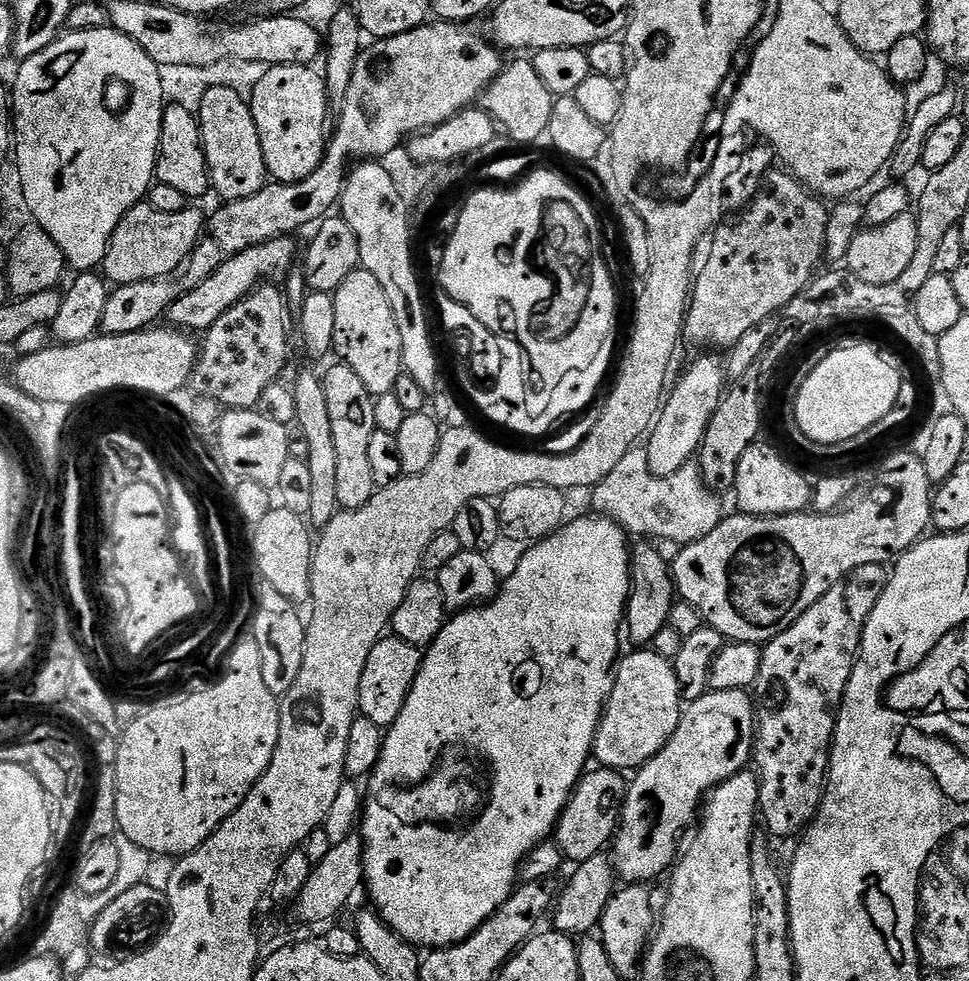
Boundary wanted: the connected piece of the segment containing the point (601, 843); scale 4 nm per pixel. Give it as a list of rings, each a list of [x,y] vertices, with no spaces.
[[[603,766],[593,767],[581,776],[554,833],[555,842],[564,852],[565,861],[572,863],[573,860],[573,865],[582,865],[586,858],[601,855],[604,847],[613,843],[620,823],[620,809],[624,807],[624,795],[628,793],[629,781],[626,776],[624,780],[624,776],[623,771]]]

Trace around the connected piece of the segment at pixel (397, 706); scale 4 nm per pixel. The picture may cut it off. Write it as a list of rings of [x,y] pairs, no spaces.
[[[395,634],[381,638],[374,650],[370,650],[370,658],[366,658],[366,670],[362,670],[359,715],[370,718],[370,722],[383,729],[392,725],[398,714],[402,714],[402,706],[406,706],[406,698],[416,681],[421,659],[421,649],[399,640]]]

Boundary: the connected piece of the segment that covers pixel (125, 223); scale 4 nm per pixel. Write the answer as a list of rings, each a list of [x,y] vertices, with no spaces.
[[[147,202],[134,205],[122,222],[118,222],[116,233],[112,235],[104,255],[103,275],[119,286],[157,280],[181,271],[204,234],[205,219],[205,213],[200,213],[196,206],[184,208],[178,214],[162,214],[162,210],[154,210]]]

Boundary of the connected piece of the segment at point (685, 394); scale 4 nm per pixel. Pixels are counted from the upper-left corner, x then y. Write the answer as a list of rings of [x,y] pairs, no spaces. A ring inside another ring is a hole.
[[[700,354],[696,361],[671,385],[666,399],[650,429],[646,440],[648,465],[656,476],[673,476],[699,453],[710,418],[718,410],[726,391],[726,368],[715,360],[715,355]],[[652,436],[652,437],[651,437]]]

